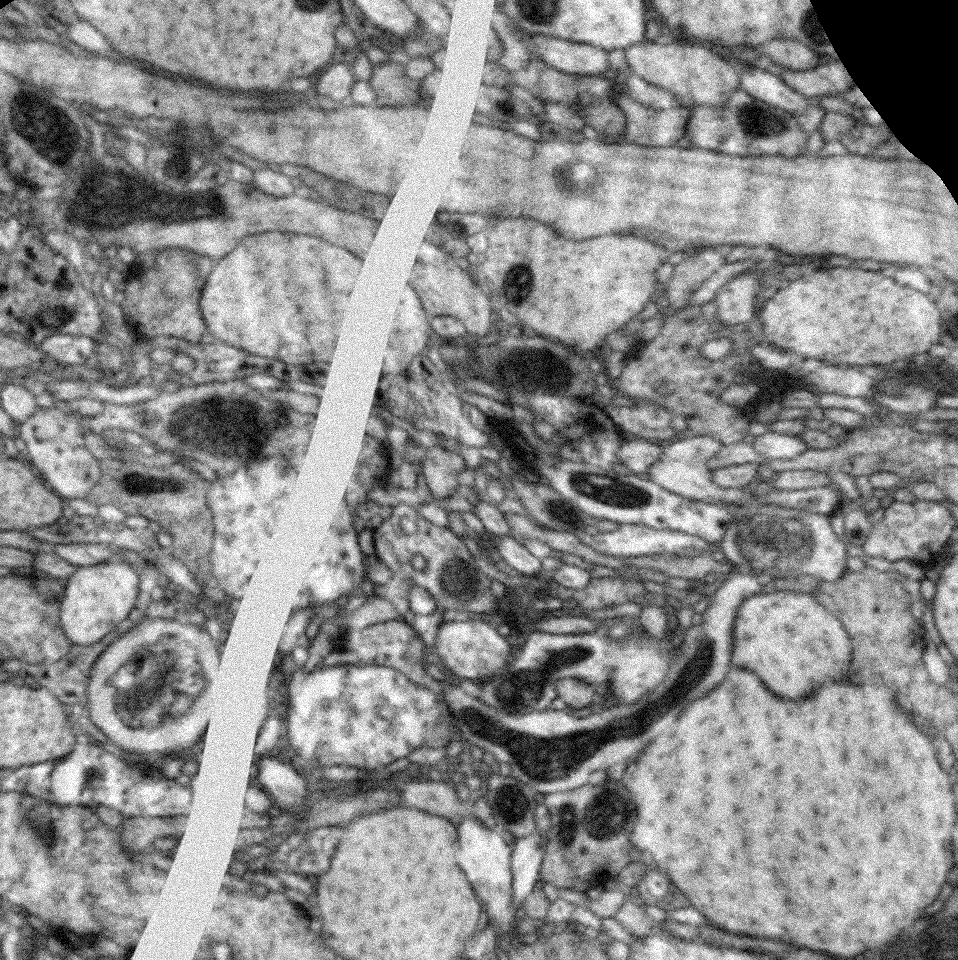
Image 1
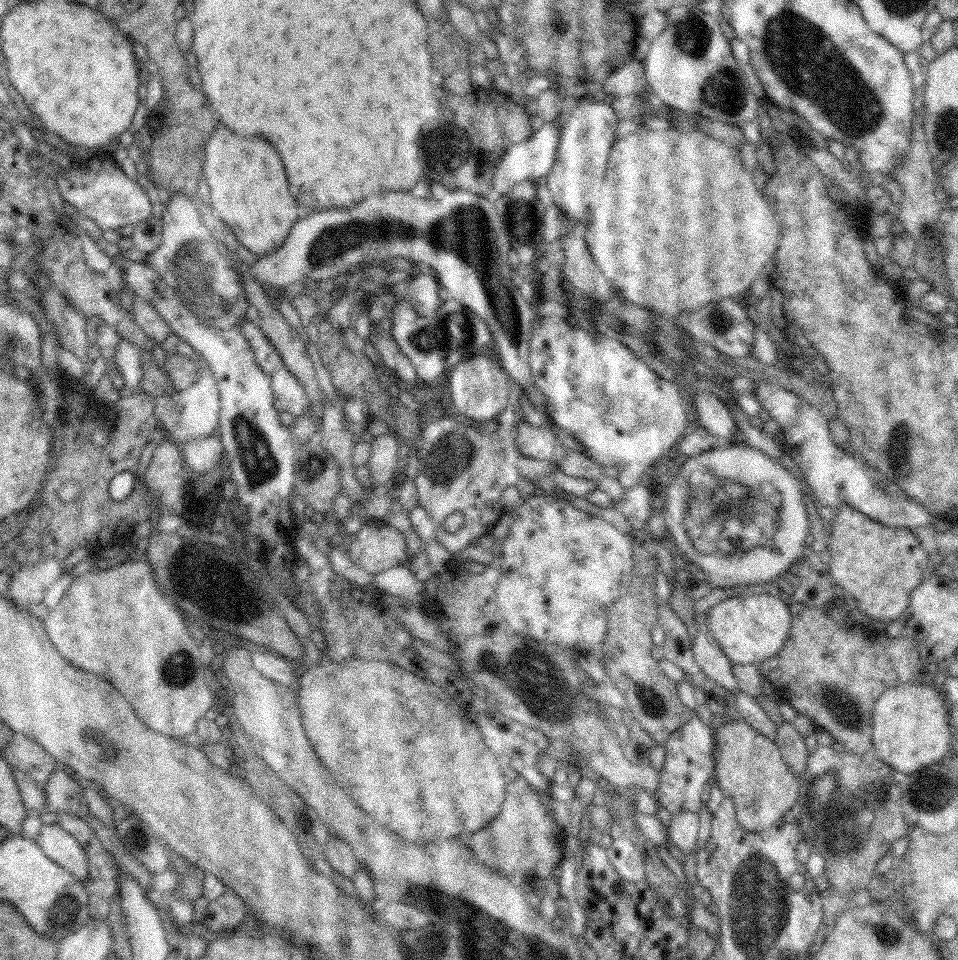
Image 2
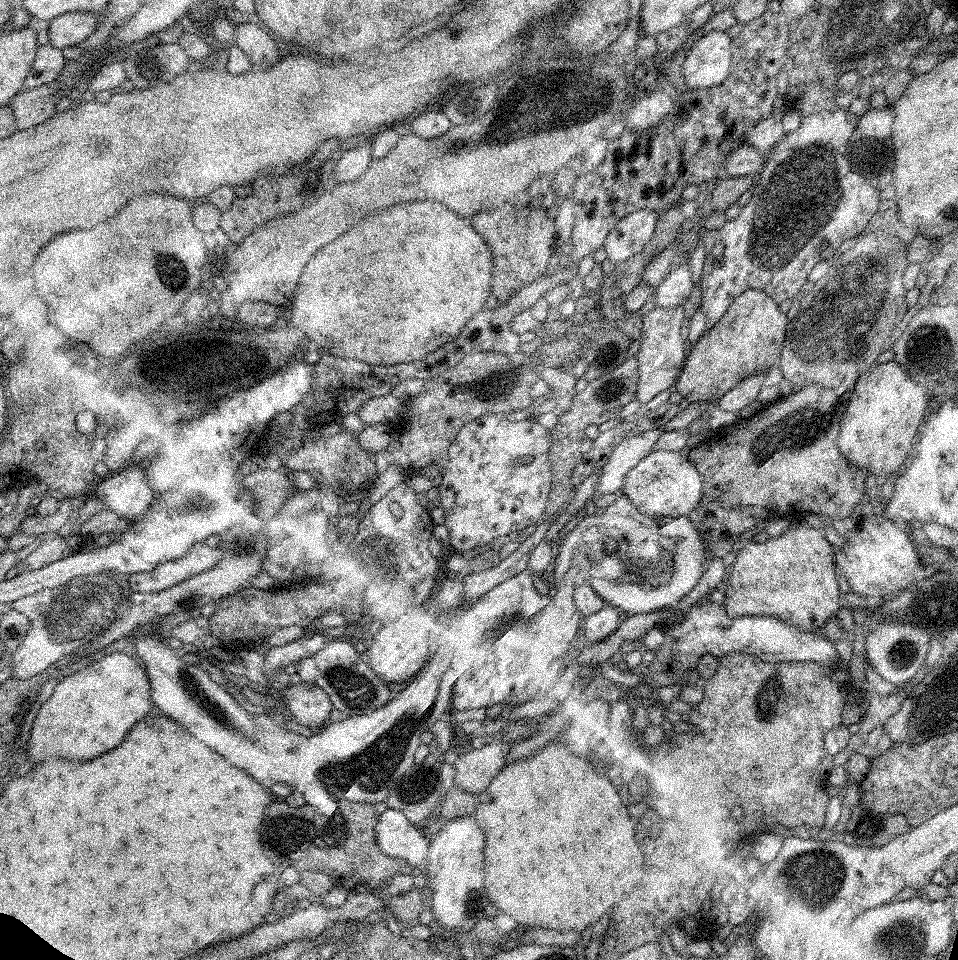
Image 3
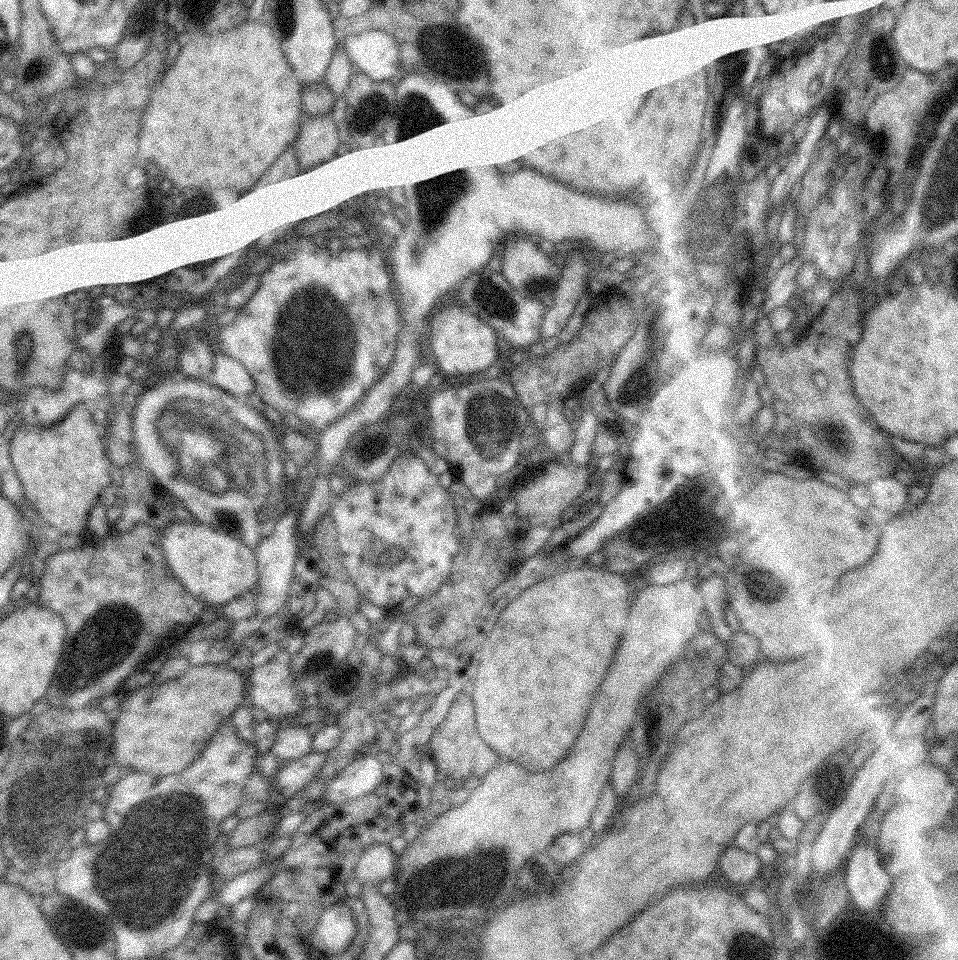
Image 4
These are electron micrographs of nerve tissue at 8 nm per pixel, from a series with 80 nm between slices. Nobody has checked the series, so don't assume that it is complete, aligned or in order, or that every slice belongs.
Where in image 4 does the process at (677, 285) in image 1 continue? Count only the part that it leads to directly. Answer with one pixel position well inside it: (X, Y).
(888, 494)

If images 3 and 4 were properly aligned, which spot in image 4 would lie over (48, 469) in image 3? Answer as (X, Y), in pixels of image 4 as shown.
(797, 354)

